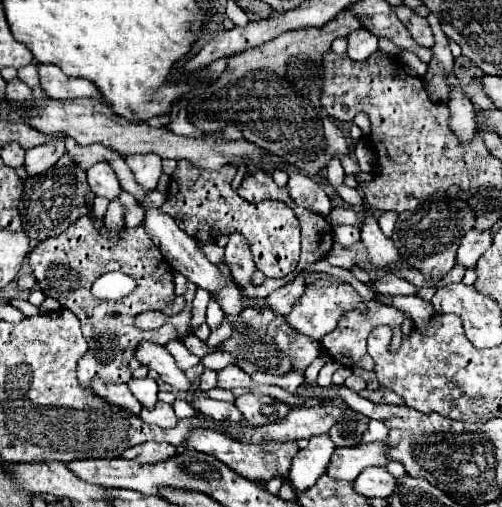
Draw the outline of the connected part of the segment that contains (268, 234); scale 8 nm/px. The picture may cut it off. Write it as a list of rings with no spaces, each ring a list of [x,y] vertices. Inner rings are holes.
[[[177,161],[177,169],[171,175],[169,181],[169,189],[167,189],[167,197],[165,203],[161,205],[161,213],[167,213],[171,217],[175,217],[177,225],[195,241],[199,243],[217,243],[217,239],[221,235],[233,235],[233,233],[241,233],[247,239],[253,263],[259,271],[263,271],[265,277],[285,277],[289,273],[295,271],[297,263],[299,263],[299,249],[301,249],[301,241],[299,241],[299,221],[293,213],[293,209],[289,205],[285,205],[283,201],[263,201],[263,203],[247,203],[245,199],[241,199],[237,195],[237,191],[231,187],[231,181],[237,173],[237,167],[233,163],[223,165],[217,171],[207,171],[207,169],[197,169],[193,163],[189,161]]]

